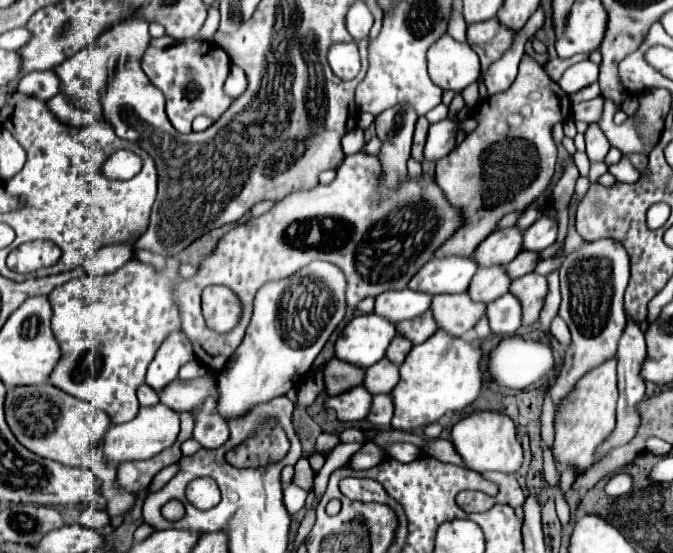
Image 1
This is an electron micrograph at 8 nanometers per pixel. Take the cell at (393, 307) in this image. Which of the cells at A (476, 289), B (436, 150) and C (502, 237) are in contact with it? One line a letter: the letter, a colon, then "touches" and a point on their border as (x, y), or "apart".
A: apart
B: apart
C: apart

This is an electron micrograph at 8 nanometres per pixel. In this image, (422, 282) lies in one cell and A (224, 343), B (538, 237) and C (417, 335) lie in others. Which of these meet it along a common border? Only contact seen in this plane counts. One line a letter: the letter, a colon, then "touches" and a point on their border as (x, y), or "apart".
A: touches (419, 271)
B: apart
C: apart

